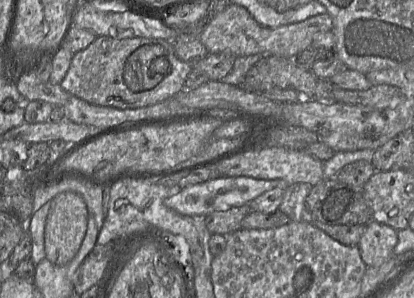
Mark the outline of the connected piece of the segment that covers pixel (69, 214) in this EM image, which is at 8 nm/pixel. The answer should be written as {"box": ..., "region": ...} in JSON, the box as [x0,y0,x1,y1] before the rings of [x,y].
{"box":[44,192,88,266],"region":[[[62,192],[51,202],[44,234],[45,257],[63,266],[77,254],[85,237],[88,210],[75,192]]]}

